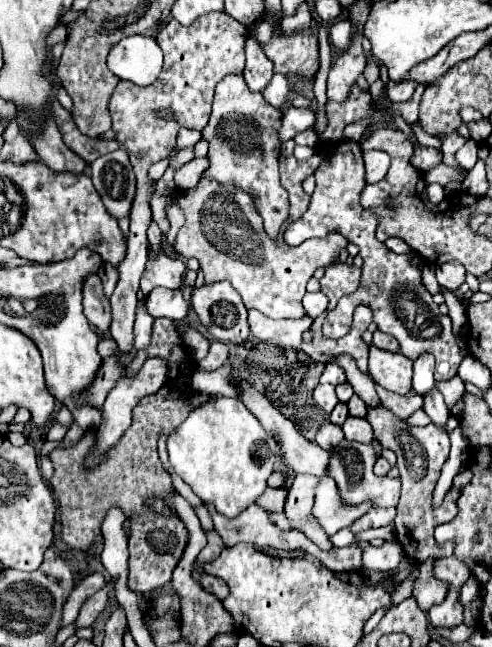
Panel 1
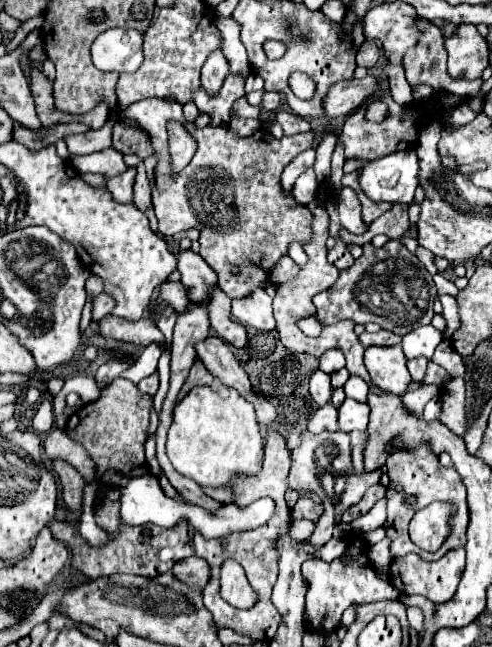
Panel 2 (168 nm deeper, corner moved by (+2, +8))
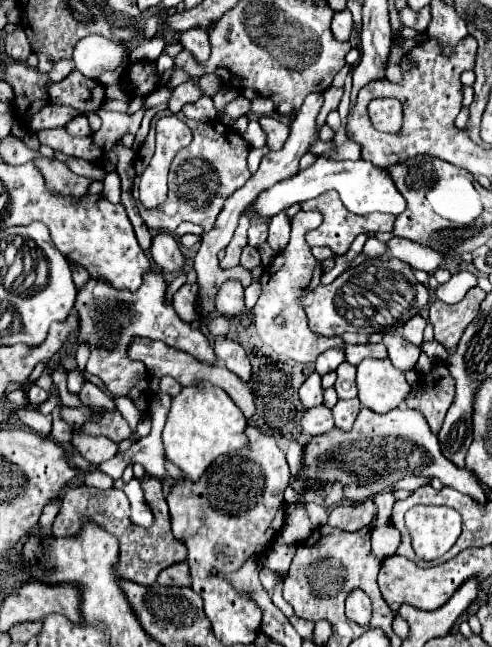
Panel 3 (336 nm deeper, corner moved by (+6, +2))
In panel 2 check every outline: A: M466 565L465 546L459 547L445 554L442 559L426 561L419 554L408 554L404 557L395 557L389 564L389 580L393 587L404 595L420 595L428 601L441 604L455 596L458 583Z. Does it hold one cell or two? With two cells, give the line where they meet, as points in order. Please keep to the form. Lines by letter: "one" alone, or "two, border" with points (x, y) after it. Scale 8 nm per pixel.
A: one

